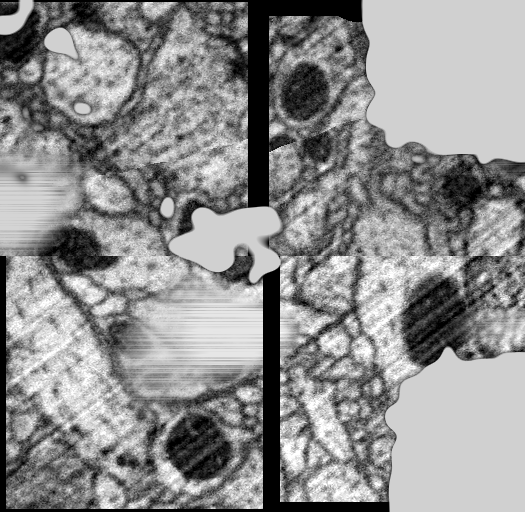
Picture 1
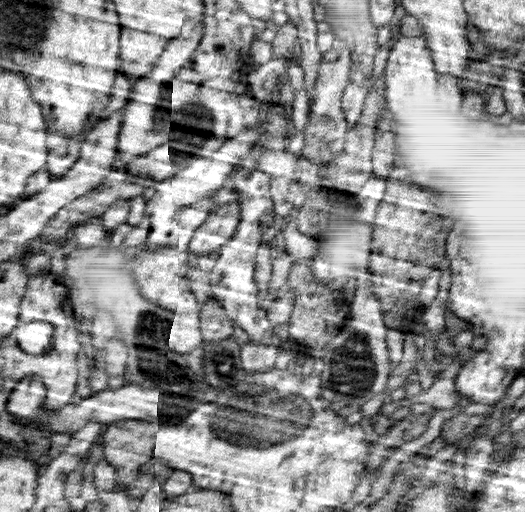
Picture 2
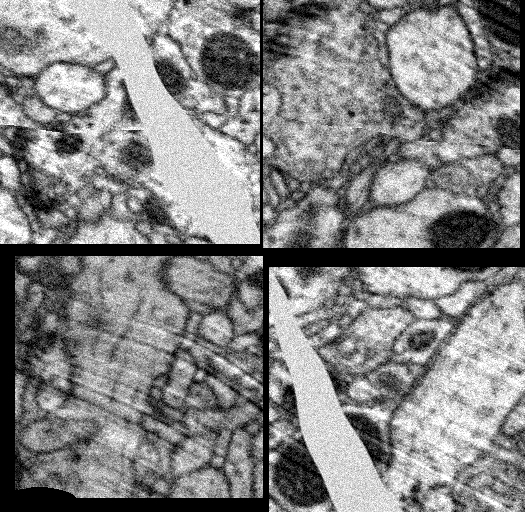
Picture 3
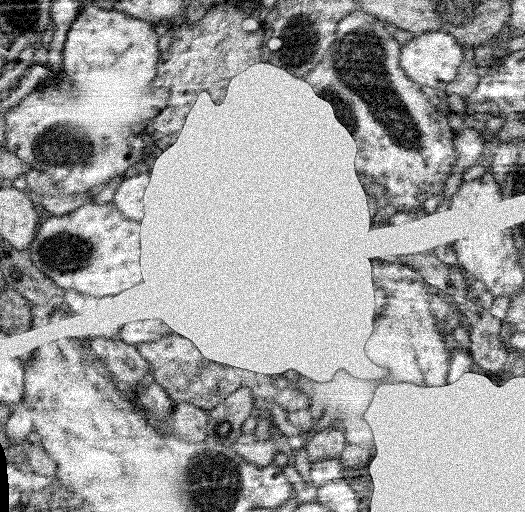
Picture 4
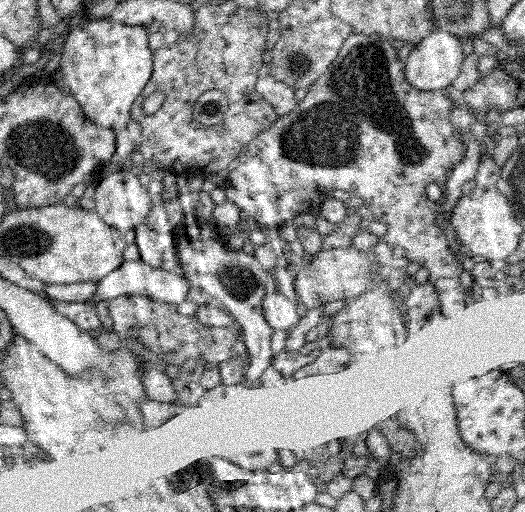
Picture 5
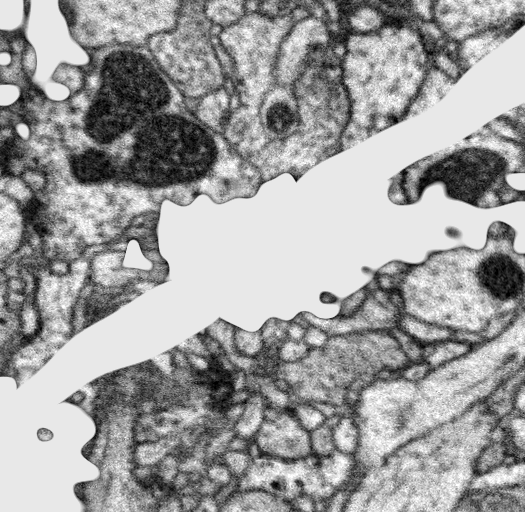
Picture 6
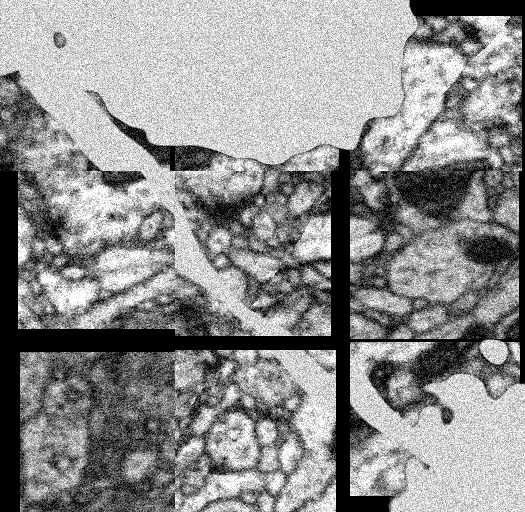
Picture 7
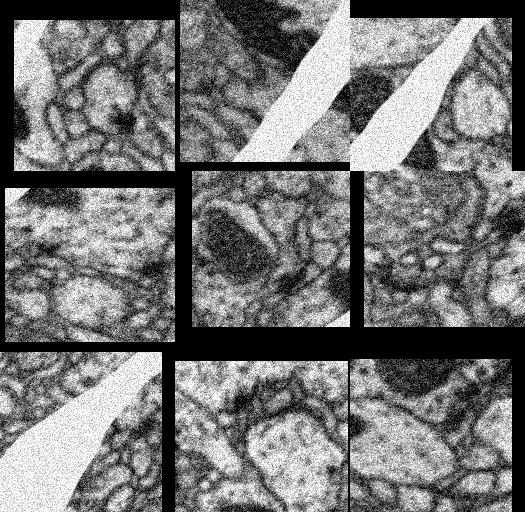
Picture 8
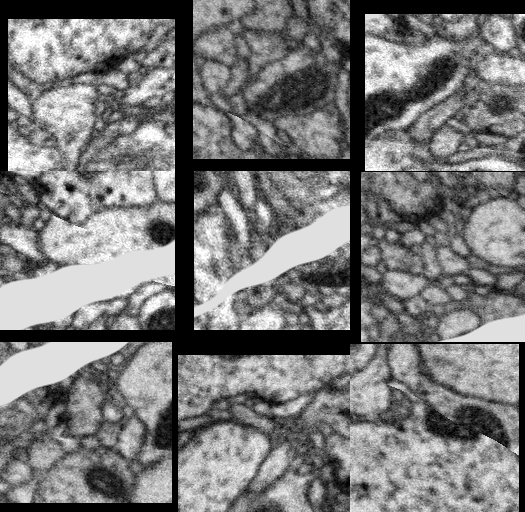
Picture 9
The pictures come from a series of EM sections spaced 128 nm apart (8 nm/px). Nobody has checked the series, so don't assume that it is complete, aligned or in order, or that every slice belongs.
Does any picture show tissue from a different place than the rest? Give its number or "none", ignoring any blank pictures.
2

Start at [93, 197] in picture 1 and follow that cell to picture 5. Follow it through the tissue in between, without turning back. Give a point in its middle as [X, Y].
[119, 200]

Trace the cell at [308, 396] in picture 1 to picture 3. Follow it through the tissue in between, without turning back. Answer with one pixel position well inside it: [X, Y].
[194, 453]

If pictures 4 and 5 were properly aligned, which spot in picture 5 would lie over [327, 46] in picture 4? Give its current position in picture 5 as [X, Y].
[327, 67]

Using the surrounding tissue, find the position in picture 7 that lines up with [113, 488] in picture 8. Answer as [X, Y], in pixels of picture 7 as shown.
[241, 265]

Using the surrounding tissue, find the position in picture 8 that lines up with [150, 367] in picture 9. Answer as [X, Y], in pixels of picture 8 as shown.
[32, 63]

